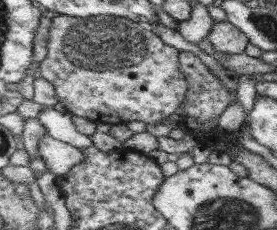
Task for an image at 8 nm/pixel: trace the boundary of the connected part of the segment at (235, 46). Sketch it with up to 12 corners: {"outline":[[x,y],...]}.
{"outline":[[228,19],[208,38],[221,54],[245,54],[247,34]]}

